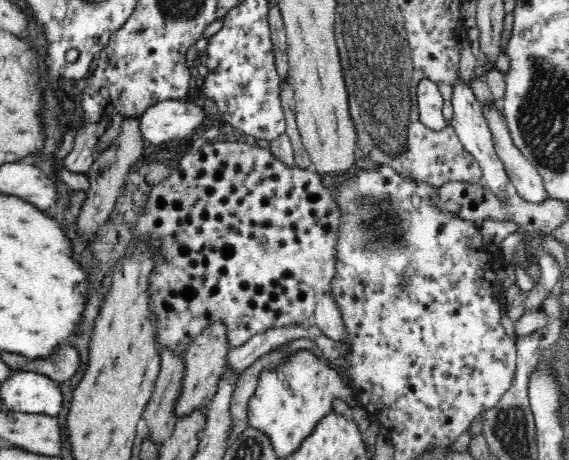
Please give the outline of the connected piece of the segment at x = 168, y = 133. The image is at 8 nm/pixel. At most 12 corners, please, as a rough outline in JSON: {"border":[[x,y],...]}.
{"border":[[179,100],[153,104],[137,120],[160,146],[210,122],[203,108]]}

